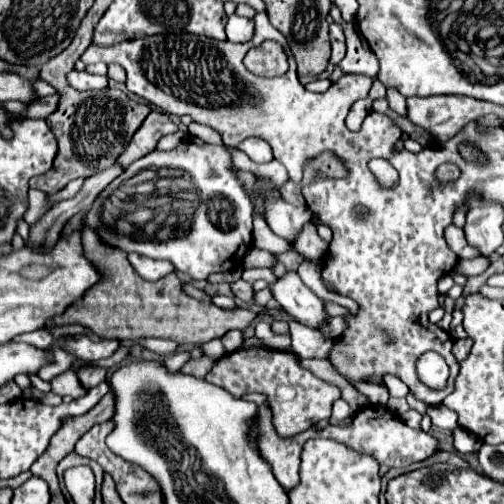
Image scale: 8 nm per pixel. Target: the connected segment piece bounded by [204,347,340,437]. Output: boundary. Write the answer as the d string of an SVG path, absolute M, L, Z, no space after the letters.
M266 347L228 353L204 379L226 389L234 397L242 397L252 391L266 393L268 405L272 407L272 421L280 437L294 437L296 433L310 429L314 423L328 419L334 401L340 399L340 389L336 385L322 381L310 371L302 369L290 353Z

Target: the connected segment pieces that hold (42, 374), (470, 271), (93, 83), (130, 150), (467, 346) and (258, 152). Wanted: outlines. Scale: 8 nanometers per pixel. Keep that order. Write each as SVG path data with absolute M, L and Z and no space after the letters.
M53 345L51 348L55 362L49 364L46 369L41 369L38 373L40 378L48 382L56 375L70 370L74 361L76 361L75 357L68 355L65 351L61 350L58 345Z
M476 257L476 259L459 259L456 269L456 273L464 275L464 277L472 277L472 275L480 275L490 263L486 261L486 257Z
M70 71L66 75L68 85L78 91L92 91L92 89L106 89L108 87L108 77L106 75L90 75L86 71Z
M152 111L144 119L142 127L134 133L134 137L130 139L126 149L118 155L116 165L126 169L138 157L144 157L146 153L154 151L160 137L164 137L168 133L174 133L174 131L178 131L178 127L172 123L172 119L164 111Z
M468 337L466 339L456 339L454 347L452 347L452 353L458 361L462 361L470 353L470 349L472 349L472 339L468 339Z
M248 137L240 143L240 149L244 153L248 153L248 157L252 161L272 161L272 149L270 145L264 141L264 139L258 139L258 137Z

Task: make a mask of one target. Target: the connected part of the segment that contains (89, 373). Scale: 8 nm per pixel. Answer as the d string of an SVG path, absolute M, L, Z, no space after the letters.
M82 367L78 371L78 379L80 379L80 383L82 383L84 389L96 387L102 381L106 381L106 369L100 369L100 367Z

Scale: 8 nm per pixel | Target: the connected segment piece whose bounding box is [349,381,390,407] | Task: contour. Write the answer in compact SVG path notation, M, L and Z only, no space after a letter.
M364 382L364 383L352 383L358 391L368 397L370 403L376 406L387 406L389 391L386 386L378 385L375 383Z

